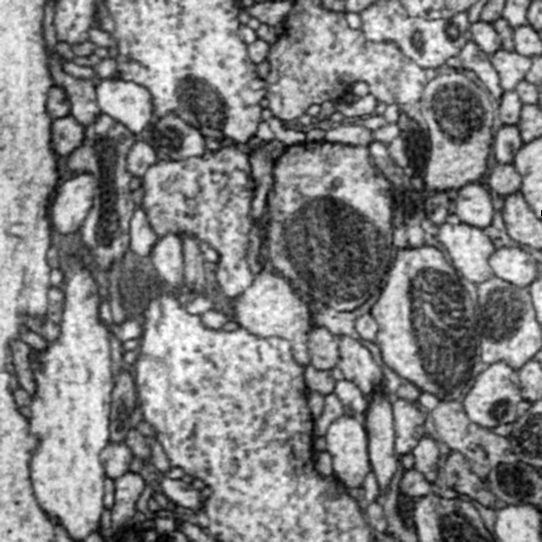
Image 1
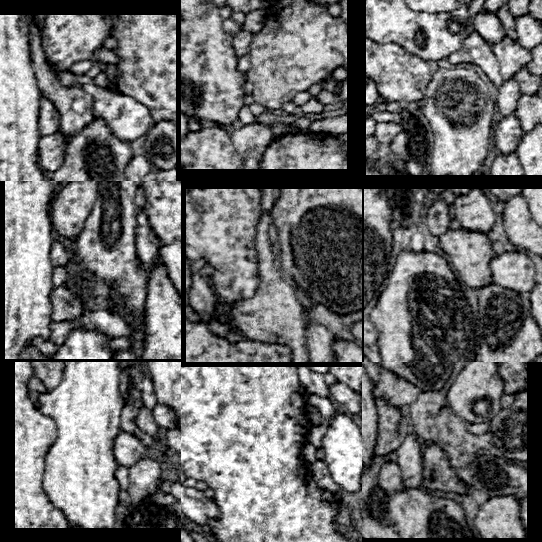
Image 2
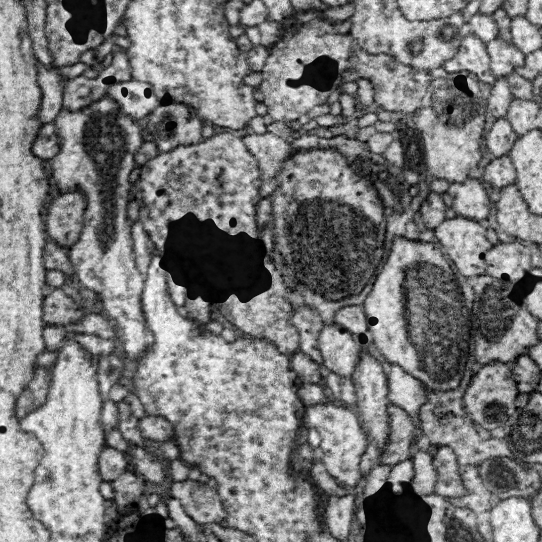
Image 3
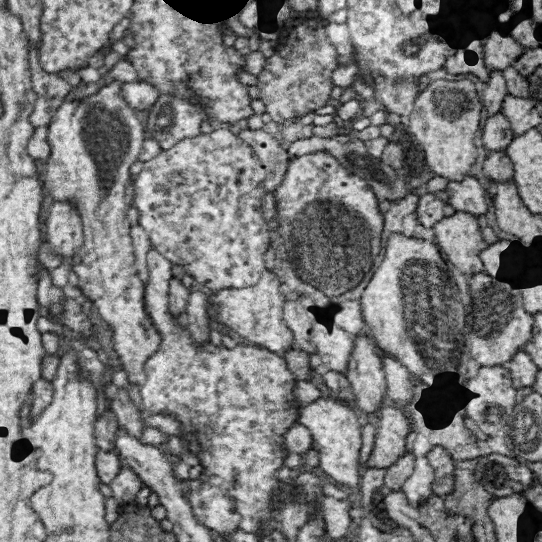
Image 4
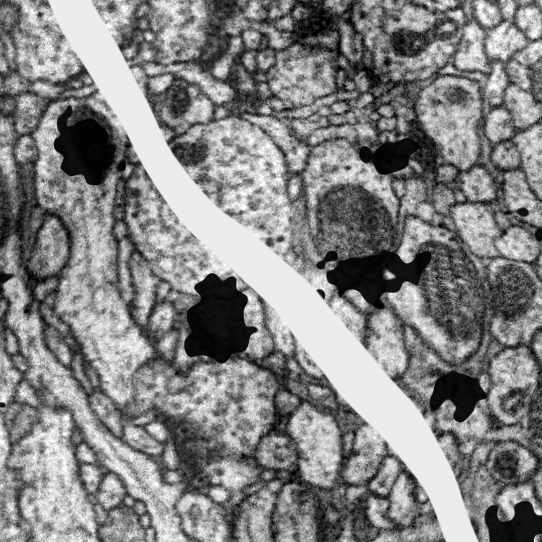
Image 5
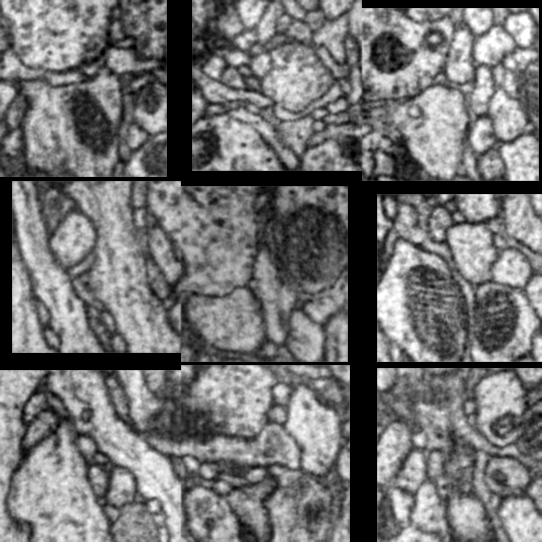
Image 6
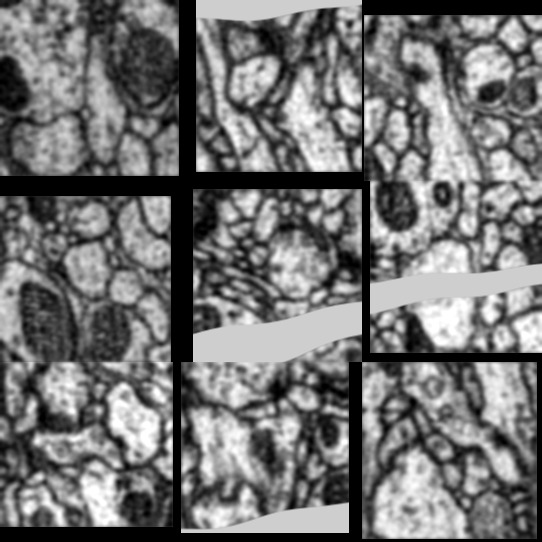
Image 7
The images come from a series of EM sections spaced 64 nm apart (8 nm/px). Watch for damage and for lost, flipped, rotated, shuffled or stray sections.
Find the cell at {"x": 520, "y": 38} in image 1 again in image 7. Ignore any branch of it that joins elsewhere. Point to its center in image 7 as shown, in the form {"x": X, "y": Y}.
{"x": 534, "y": 183}

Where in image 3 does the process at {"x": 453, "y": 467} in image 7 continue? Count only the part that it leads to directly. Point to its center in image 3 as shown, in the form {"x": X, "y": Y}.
{"x": 112, "y": 463}

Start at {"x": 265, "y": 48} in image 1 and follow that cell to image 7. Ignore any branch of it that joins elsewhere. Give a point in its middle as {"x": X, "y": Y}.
{"x": 258, "y": 256}

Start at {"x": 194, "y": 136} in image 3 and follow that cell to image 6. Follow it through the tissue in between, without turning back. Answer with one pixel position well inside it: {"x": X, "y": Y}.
{"x": 157, "y": 110}

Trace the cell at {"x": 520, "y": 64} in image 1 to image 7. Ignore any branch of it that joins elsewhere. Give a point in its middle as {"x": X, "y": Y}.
{"x": 497, "y": 201}

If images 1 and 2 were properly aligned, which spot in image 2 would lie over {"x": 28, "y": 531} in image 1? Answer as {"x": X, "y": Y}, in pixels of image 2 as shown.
{"x": 42, "y": 517}

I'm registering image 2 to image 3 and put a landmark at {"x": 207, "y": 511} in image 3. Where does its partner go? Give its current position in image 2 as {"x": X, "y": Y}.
{"x": 207, "y": 516}

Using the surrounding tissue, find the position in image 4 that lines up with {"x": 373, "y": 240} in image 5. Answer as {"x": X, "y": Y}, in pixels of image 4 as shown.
{"x": 349, "y": 256}

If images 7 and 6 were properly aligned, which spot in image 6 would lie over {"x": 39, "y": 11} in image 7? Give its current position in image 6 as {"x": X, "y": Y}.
{"x": 206, "y": 190}

